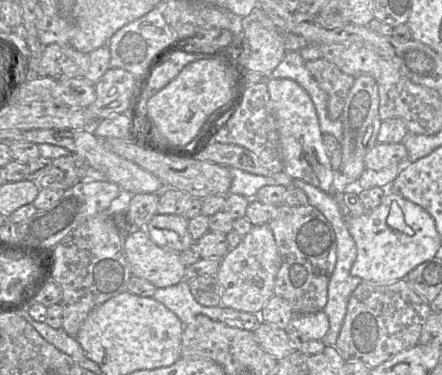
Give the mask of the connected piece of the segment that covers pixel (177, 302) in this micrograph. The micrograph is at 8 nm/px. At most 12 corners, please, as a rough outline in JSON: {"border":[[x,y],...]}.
{"border":[[187,280],[157,288],[152,297],[184,325],[200,314],[220,321],[223,306],[206,307]]}

